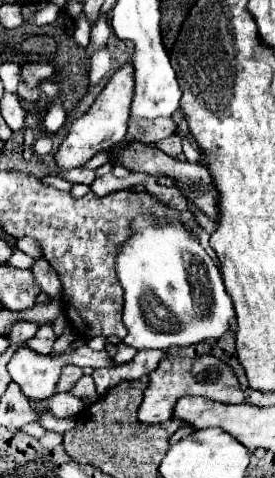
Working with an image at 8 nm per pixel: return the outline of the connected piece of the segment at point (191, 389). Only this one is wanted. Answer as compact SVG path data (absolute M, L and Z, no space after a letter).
M202 355L194 359L164 357L158 369L150 373L150 381L144 391L142 405L138 407L138 419L142 423L162 423L162 421L172 419L174 403L184 395L200 395L200 397L220 401L220 403L242 403L244 401L244 391L240 389L236 375L228 369L226 363L222 363L222 359L212 357L212 355Z

